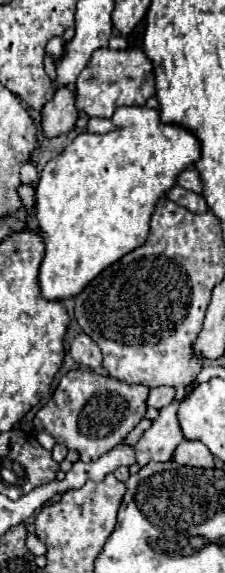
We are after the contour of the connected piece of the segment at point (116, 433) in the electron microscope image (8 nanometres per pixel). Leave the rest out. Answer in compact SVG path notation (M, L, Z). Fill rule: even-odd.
M84 369L68 371L60 379L52 399L36 413L34 427L46 429L56 439L56 443L78 451L80 461L96 461L100 455L120 445L126 435L142 421L146 413L146 397L148 387L144 385L122 383Z

